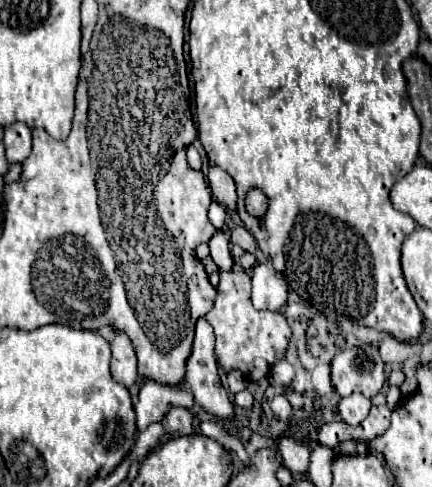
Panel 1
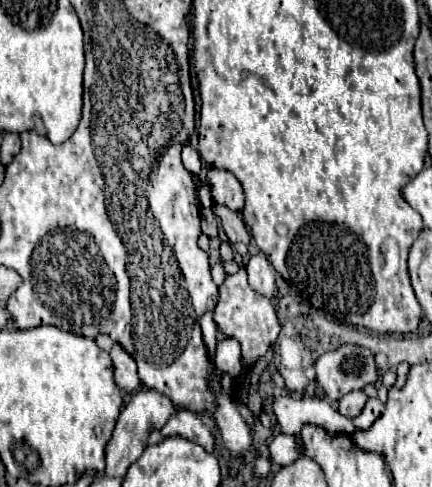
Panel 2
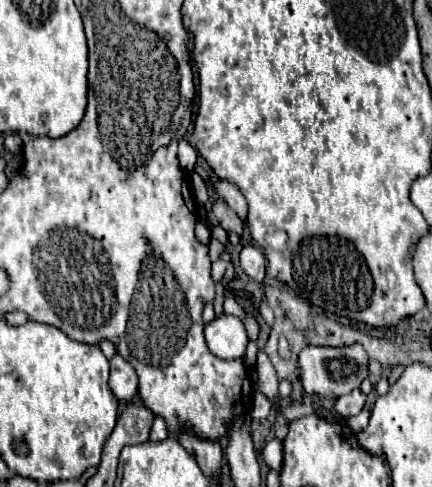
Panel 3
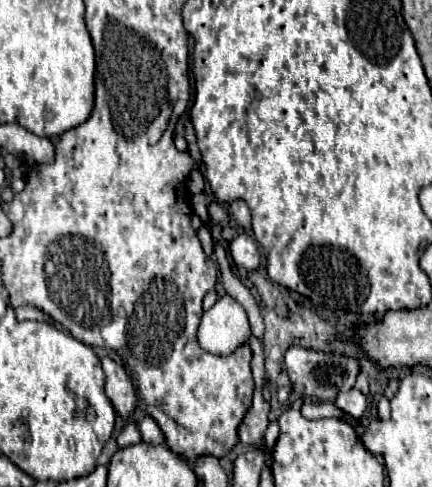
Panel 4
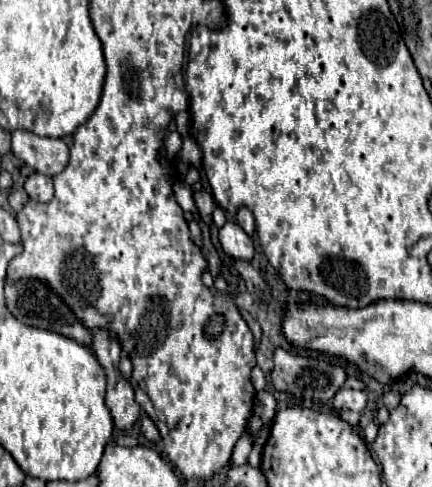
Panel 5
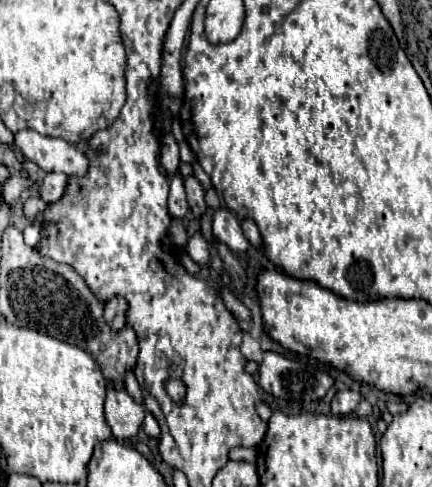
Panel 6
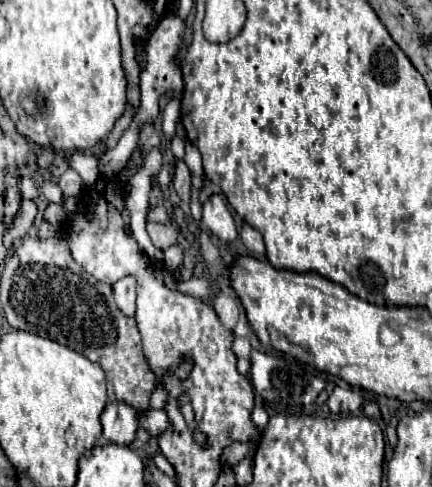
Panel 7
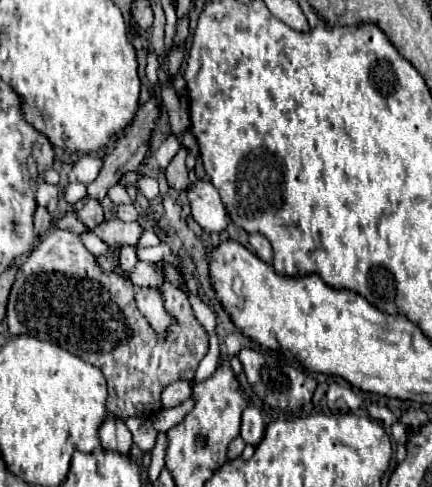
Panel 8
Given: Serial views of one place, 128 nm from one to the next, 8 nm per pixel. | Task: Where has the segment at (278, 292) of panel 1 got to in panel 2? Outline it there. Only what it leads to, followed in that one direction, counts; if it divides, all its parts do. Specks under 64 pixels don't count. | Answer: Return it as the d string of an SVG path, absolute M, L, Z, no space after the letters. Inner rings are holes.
M254 254L250 256L248 264L246 264L246 272L248 272L248 282L250 286L260 292L262 296L272 298L276 292L276 282L274 282L274 268L270 264L270 260L264 254Z

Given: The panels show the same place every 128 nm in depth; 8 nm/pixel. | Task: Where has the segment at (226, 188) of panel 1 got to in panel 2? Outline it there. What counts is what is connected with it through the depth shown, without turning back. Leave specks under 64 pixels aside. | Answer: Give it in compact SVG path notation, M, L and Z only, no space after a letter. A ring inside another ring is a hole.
M208 168L206 184L210 186L214 202L224 204L234 212L242 212L244 194L242 194L242 186L234 174L230 174L226 170L218 170L218 168Z

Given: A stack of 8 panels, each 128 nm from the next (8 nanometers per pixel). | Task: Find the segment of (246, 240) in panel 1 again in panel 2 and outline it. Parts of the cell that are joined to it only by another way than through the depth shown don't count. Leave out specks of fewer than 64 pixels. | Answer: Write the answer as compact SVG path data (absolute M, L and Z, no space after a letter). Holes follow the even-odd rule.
M214 204L214 216L222 220L222 228L230 240L230 244L236 244L236 242L244 242L248 244L250 240L250 234L244 226L244 220L238 216L238 212L232 212L230 208L226 206L220 206L220 204Z

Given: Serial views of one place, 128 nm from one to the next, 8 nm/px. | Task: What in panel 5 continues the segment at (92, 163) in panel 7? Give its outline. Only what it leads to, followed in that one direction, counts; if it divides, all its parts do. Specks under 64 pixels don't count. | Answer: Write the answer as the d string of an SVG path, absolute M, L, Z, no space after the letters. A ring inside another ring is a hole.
M16 130L12 134L12 150L30 168L46 176L60 174L70 160L70 148L64 140L42 138L28 130Z

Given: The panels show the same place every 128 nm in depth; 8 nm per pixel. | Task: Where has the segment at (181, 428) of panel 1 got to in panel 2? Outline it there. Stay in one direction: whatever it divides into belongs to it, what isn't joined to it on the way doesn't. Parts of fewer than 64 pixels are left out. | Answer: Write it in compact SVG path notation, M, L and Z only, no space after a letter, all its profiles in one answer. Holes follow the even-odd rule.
M178 410L170 416L170 422L160 430L162 436L180 436L200 444L206 452L214 452L214 436L202 424L200 416L190 410Z

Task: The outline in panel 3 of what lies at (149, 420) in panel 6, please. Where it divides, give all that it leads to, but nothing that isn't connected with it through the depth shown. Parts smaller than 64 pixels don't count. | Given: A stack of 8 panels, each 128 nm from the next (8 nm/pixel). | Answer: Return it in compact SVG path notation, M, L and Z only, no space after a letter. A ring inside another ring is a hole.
M156 416L156 418L154 418L150 432L152 432L152 440L154 440L154 442L160 442L160 440L164 440L164 438L168 436L166 424L164 424L164 420L162 420L160 416Z

